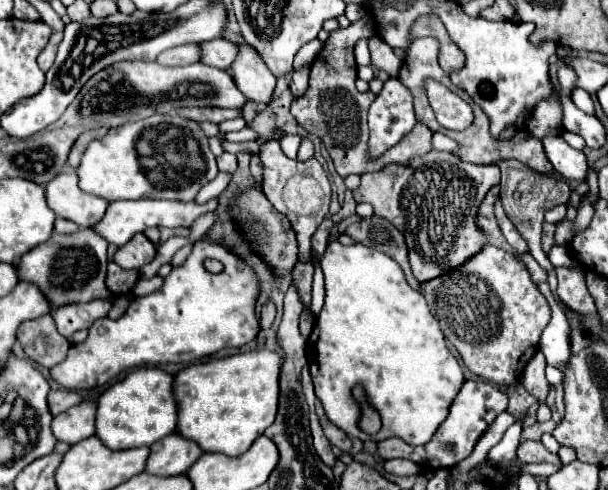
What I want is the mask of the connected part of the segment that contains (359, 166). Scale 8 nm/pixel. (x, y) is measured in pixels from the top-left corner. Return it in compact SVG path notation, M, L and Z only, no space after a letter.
M362 18L347 26L347 28L337 28L329 34L327 42L323 44L321 52L317 54L315 62L311 64L311 74L309 74L309 90L305 98L297 98L291 104L291 114L295 120L311 134L317 134L329 156L333 158L335 170L341 178L349 174L365 174L365 172L375 172L383 168L385 164L407 164L415 156L425 156L433 150L431 136L433 132L417 122L415 130L409 134L407 140L403 140L399 146L393 148L389 158L377 158L369 160L367 150L369 150L369 134L367 134L367 110L369 104L375 100L375 94L371 92L357 92L355 80L357 80L357 66L355 66L355 44L361 38L369 38L375 34L375 22L368 18Z

